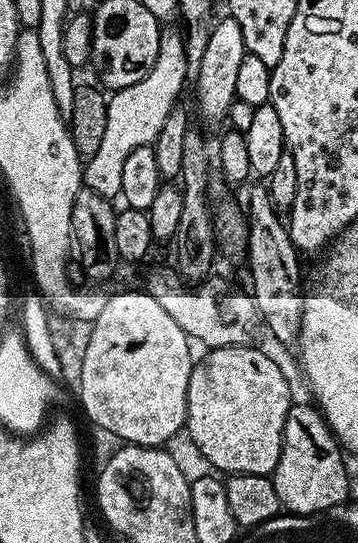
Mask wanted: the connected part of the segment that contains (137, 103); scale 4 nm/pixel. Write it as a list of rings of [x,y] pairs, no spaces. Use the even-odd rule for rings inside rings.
[[[161,34],[154,69],[150,69],[150,73],[146,73],[142,81],[124,87],[121,91],[113,91],[109,96],[106,130],[101,148],[92,159],[85,162],[82,169],[82,183],[87,190],[111,199],[120,195],[122,168],[127,157],[134,149],[155,144],[163,122],[169,117],[170,109],[177,106],[179,99],[176,98],[184,87],[184,78],[187,75],[189,78],[190,68],[186,61],[183,38],[179,34]]]

